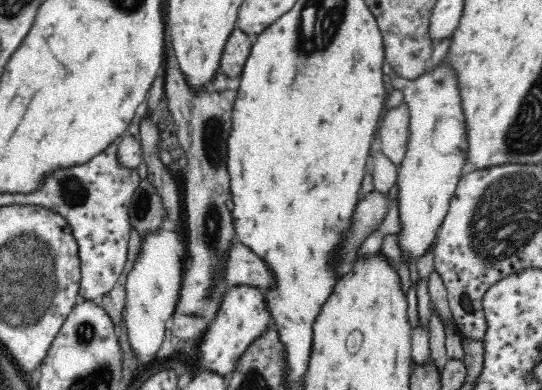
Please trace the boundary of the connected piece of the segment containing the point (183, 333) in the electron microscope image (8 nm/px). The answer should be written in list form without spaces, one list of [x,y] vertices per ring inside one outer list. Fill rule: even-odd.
[[[169,47],[165,51],[164,62],[164,94],[167,97],[167,105],[178,127],[178,141],[187,151],[187,166],[184,170],[184,203],[182,207],[186,212],[186,231],[188,238],[188,253],[190,263],[184,271],[180,288],[179,300],[176,311],[170,319],[171,331],[175,340],[194,341],[199,343],[210,329],[212,322],[216,319],[218,309],[222,305],[222,299],[227,291],[226,283],[226,263],[228,263],[228,251],[234,245],[236,233],[234,233],[233,217],[228,210],[226,201],[230,199],[230,177],[226,169],[227,160],[227,139],[231,132],[231,121],[233,105],[236,99],[236,91],[228,89],[222,91],[210,91],[206,86],[196,90],[188,84],[184,72],[180,66],[173,50]]]

